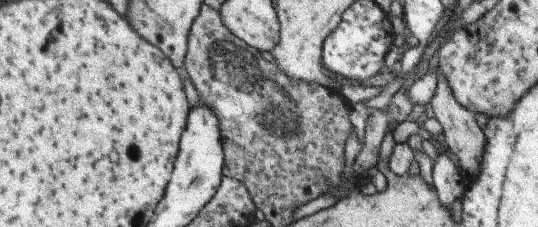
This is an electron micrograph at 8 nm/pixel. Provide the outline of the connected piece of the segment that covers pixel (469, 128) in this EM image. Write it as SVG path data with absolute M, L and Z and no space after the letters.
M437 69L437 84L435 84L435 96L429 102L429 108L433 111L435 120L439 122L445 140L445 146L451 153L455 154L458 160L458 168L465 180L469 176L469 172L477 172L477 166L481 162L481 154L483 154L483 146L487 144L483 132L475 123L474 113L469 112L467 108L463 108L455 98L451 87L447 84L447 80L443 78L443 74Z

